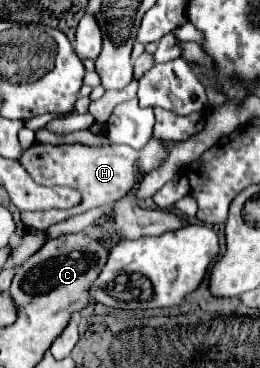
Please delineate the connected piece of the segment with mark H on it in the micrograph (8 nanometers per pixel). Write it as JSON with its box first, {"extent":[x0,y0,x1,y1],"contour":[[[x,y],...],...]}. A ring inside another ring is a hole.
{"extent":[19,137,167,231],"contour":[[[151,137],[149,145],[143,147],[141,151],[135,151],[127,145],[79,145],[79,143],[43,145],[43,143],[33,143],[19,157],[21,165],[33,177],[33,181],[39,185],[71,185],[85,197],[85,201],[81,205],[73,207],[71,211],[59,211],[59,209],[23,211],[21,221],[27,227],[43,231],[59,221],[65,221],[65,219],[79,215],[79,213],[85,213],[87,209],[115,203],[115,201],[123,199],[147,173],[161,167],[165,157],[167,157],[167,147],[165,147],[163,139],[157,139],[157,137]],[[135,167],[139,169],[141,175],[135,173]]]}

